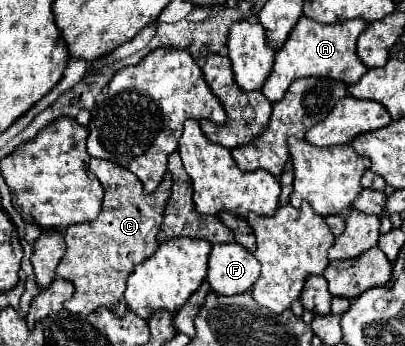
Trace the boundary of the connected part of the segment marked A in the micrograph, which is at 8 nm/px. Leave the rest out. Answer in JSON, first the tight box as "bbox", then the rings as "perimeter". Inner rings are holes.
{"bbox":[262,16,368,104],"perimeter":[[[302,16],[292,28],[284,46],[276,52],[274,68],[264,80],[262,94],[274,104],[284,98],[288,86],[294,80],[306,78],[306,76],[334,78],[344,84],[356,84],[356,80],[360,80],[360,76],[364,76],[364,72],[368,70],[358,60],[358,54],[356,54],[356,40],[364,32],[364,28],[366,28],[366,22],[360,18],[346,20],[340,24],[320,24],[308,16]]]}

